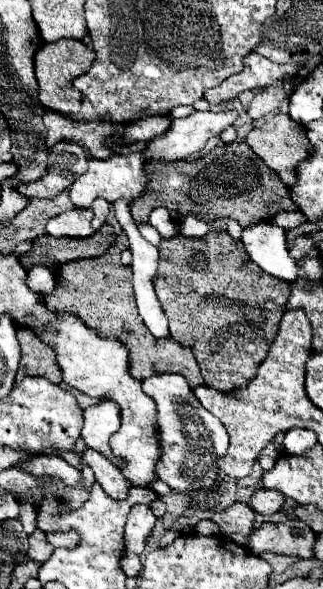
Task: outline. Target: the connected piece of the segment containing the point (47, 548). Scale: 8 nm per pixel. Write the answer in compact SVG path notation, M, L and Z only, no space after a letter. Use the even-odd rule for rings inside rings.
M36 530L36 532L30 536L28 558L34 560L34 562L38 562L38 564L44 564L44 562L52 556L52 552L54 552L54 548L46 542L44 536L46 536L46 534L44 534L42 530Z

